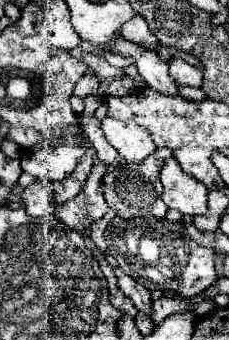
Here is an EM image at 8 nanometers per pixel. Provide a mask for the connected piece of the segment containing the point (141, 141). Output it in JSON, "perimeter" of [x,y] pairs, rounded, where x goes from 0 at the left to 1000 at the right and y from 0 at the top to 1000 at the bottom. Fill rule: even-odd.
{"perimeter":[[[459,347],[441,353],[441,382],[459,412],[563,476],[616,476],[686,441],[659,394],[607,365]]]}

